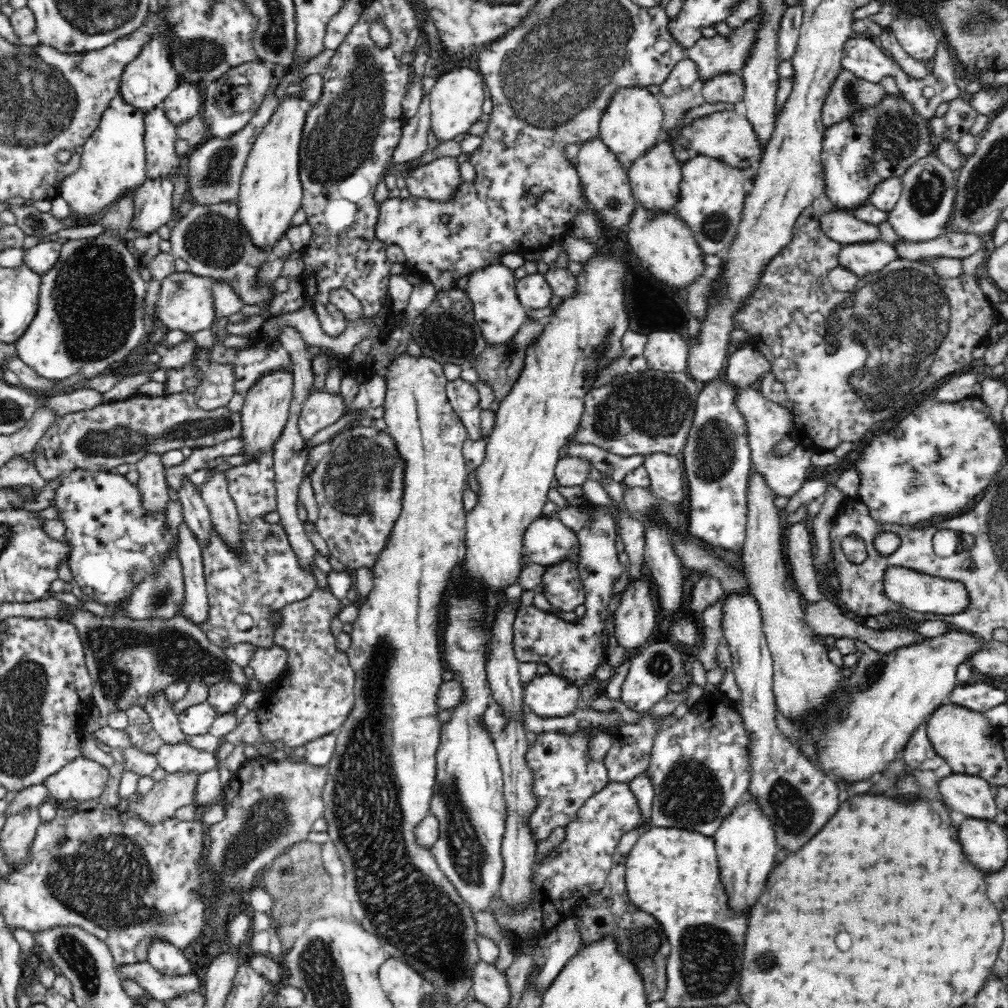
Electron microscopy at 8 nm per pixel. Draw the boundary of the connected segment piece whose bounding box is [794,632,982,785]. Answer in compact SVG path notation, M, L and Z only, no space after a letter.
M948 632L938 638L919 639L910 646L898 647L888 654L882 654L860 640L854 640L854 645L862 655L852 674L846 678L842 694L834 698L834 706L830 706L826 714L818 713L818 718L814 718L810 726L794 726L802 736L812 738L816 749L816 765L836 781L843 780L848 785L884 772L884 764L899 759L916 727L924 723L940 705L950 703L951 693L959 685L956 676L958 665L972 658L981 649L982 643L964 632Z

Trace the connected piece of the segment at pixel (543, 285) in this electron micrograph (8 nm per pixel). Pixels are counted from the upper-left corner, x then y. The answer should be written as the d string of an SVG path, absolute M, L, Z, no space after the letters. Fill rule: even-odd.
M538 272L517 280L516 289L519 301L526 310L547 307L555 297L544 275Z

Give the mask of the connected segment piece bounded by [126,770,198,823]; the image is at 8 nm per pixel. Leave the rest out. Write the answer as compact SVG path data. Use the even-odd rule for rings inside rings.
M198 772L168 773L140 800L126 807L129 814L138 814L145 822L158 823L172 818L178 808L191 804L196 792Z

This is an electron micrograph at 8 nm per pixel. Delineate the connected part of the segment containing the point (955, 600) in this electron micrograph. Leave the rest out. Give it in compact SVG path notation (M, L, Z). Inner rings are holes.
M890 566L890 568L886 568L886 574L884 574L884 585L886 595L890 600L901 604L906 611L944 616L958 614L962 611L968 612L968 596L970 595L968 595L964 584L958 581L948 581L900 566Z

